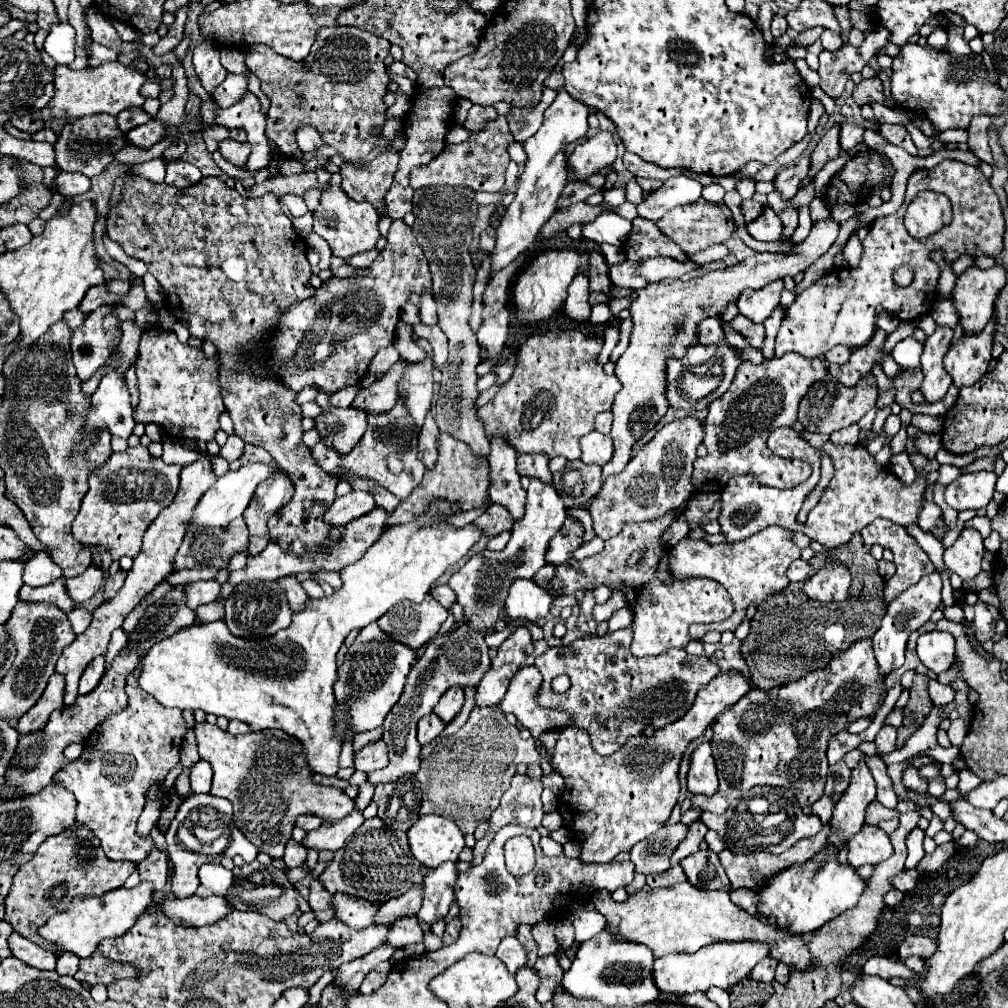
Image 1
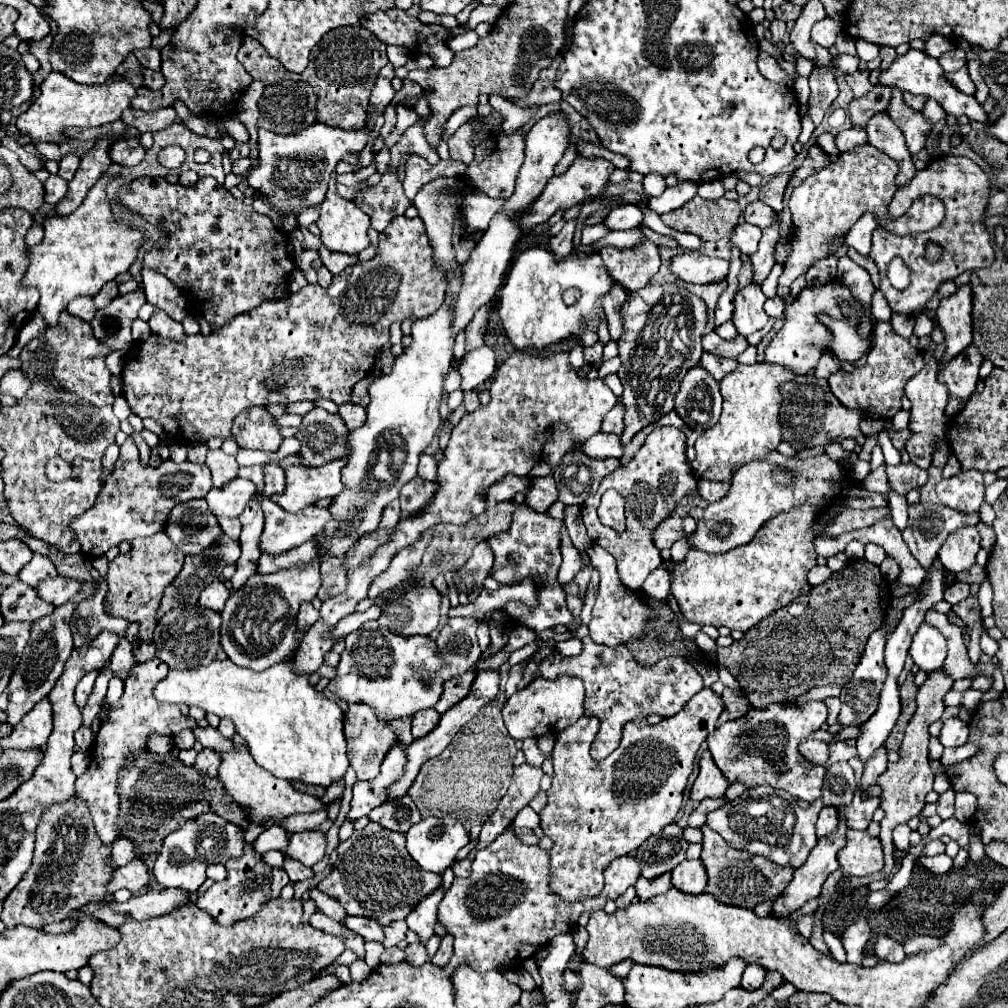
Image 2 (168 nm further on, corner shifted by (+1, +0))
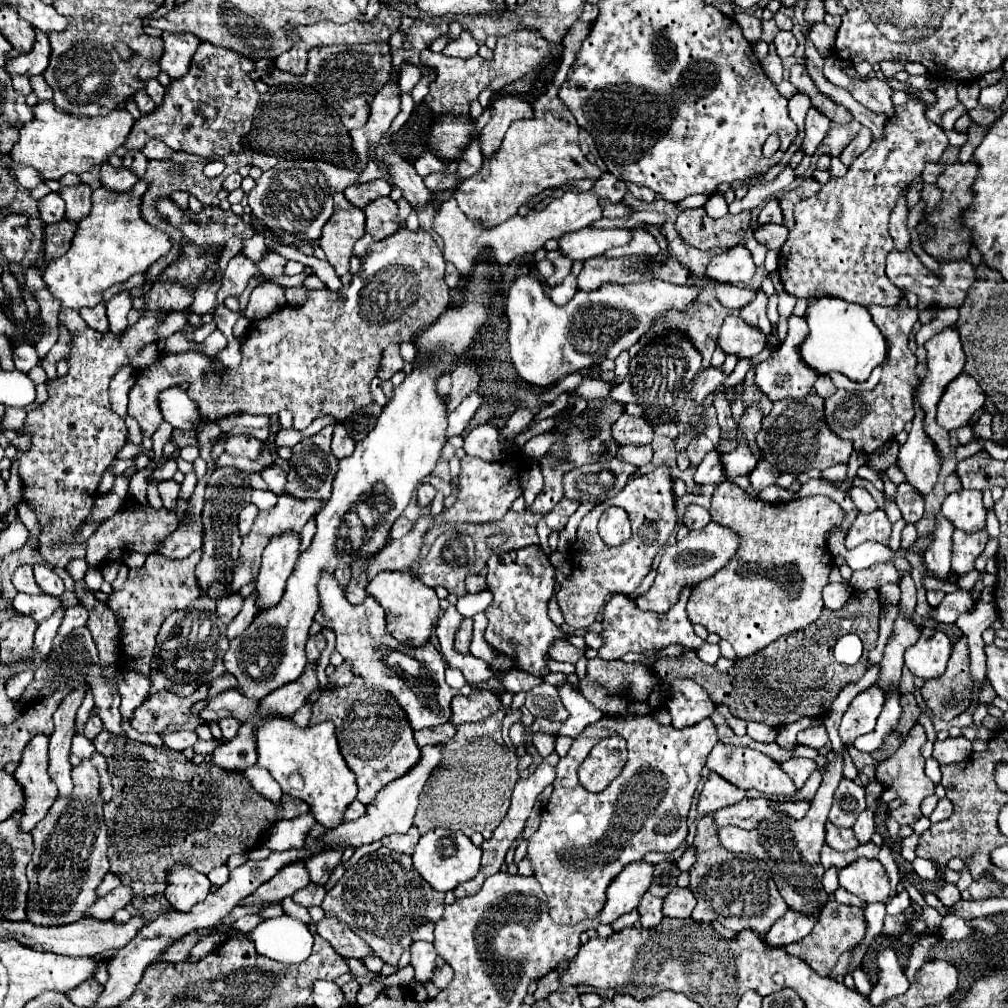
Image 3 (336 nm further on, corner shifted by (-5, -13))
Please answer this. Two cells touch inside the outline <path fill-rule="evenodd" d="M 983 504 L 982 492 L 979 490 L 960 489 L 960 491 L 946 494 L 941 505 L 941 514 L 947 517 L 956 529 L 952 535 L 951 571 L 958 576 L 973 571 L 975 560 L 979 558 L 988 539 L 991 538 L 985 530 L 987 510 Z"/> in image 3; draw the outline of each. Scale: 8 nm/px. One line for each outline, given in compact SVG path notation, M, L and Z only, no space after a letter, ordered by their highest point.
M960 489L946 494L940 511L956 530L974 533L986 529L987 510L983 504L979 490Z
M985 529L974 533L955 530L952 535L951 571L958 576L973 571L975 560L979 558L990 538Z

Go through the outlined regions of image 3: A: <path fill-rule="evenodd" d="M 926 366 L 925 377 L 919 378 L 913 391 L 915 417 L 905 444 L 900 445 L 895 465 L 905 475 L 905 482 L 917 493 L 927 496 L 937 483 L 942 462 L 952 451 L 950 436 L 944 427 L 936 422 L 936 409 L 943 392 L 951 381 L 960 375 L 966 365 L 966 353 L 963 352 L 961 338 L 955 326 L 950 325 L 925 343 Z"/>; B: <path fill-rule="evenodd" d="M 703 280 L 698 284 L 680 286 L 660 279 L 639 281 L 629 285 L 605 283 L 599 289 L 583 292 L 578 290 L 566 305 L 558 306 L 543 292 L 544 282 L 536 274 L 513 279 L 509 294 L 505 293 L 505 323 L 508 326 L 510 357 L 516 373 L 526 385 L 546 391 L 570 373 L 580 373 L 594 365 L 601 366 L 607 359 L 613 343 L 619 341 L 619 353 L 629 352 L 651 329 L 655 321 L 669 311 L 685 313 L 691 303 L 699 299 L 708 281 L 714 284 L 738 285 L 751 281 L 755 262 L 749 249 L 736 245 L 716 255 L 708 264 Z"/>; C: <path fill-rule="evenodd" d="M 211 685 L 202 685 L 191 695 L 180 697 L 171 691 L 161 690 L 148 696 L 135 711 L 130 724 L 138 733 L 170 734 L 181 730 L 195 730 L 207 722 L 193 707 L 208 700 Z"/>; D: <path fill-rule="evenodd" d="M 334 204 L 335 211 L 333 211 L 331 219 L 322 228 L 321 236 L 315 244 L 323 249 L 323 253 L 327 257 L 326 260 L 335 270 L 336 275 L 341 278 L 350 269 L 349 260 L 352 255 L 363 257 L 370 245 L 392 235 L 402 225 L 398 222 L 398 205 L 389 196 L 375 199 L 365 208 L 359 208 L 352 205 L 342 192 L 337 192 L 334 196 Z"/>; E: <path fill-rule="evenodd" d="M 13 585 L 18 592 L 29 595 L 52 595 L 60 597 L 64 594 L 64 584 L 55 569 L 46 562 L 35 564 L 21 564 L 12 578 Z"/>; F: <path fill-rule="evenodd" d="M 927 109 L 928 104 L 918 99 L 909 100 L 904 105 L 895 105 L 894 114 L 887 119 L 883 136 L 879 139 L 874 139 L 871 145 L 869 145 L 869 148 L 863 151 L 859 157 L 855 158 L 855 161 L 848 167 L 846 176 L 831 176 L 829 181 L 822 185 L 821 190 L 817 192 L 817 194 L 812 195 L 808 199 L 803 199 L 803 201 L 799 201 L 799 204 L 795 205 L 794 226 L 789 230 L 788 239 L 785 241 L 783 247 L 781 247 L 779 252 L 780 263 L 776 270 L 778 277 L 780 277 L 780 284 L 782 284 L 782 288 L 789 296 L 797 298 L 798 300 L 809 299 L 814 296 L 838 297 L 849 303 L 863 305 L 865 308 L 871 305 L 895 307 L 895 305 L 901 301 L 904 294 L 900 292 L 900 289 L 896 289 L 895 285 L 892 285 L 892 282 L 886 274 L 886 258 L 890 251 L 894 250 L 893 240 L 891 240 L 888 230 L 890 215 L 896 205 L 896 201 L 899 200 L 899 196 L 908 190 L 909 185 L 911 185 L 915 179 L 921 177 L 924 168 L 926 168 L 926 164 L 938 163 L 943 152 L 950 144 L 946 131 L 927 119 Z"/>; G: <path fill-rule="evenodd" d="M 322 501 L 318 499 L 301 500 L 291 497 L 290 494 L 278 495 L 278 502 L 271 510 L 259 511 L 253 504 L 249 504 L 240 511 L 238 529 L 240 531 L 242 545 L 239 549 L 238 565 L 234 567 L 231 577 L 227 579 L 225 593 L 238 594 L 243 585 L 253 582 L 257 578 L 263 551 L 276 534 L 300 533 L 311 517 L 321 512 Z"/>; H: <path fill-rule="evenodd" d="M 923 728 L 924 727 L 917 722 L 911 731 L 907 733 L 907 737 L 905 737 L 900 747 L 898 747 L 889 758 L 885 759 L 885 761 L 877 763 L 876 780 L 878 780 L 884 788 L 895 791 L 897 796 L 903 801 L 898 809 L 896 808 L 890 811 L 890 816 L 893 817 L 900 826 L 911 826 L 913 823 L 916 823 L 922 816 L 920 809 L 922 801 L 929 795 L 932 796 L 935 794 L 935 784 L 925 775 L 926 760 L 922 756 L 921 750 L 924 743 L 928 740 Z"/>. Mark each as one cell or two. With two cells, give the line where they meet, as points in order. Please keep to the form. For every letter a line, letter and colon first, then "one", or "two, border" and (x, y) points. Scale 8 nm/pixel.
A: two, border (915, 403), (923, 414), (923, 430), (932, 442), (941, 462)
B: one
C: one
D: two, border (364, 208), (364, 232), (353, 244), (352, 254)
E: two, border (33, 566), (34, 581), (44, 593)
F: one
G: two, border (258, 510), (253, 524), (241, 536)
H: one

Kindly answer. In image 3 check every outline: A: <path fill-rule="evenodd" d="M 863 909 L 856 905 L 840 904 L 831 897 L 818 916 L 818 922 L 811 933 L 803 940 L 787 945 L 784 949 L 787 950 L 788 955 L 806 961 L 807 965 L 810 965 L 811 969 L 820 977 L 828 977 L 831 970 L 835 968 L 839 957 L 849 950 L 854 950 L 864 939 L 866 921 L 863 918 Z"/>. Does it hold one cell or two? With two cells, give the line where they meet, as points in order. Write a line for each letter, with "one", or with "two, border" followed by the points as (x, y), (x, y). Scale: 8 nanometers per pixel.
A: one

